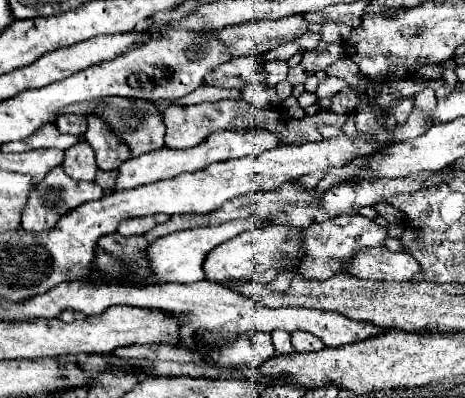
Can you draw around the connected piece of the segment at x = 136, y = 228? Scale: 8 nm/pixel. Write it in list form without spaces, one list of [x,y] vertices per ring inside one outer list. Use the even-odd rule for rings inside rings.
[[[157,214],[157,216],[145,216],[145,218],[129,218],[129,220],[123,220],[119,224],[119,234],[123,236],[133,236],[133,234],[145,234],[147,230],[151,230],[153,226],[157,224],[163,224],[167,222],[169,216],[167,214]]]

